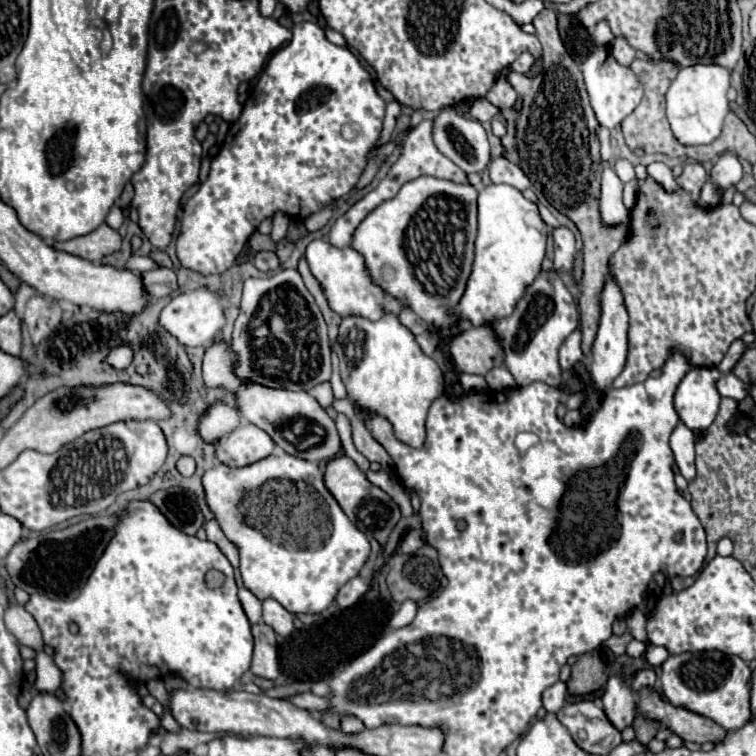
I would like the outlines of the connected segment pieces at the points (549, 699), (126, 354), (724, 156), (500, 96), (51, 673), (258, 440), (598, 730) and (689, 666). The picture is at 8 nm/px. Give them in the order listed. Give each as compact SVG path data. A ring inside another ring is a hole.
M557 681L557 683L553 683L551 687L545 689L545 693L543 693L543 707L549 713L557 713L563 707L565 697L567 697L567 685L563 681Z
M127 345L111 349L111 353L107 357L107 363L111 367L115 367L115 369L125 369L127 365L131 365L131 361L133 361L133 353L131 353L131 349Z
M723 151L711 169L711 181L719 191L725 191L729 185L739 183L741 175L741 163L733 151Z
M497 79L497 83L493 85L493 89L485 95L485 99L489 103L493 103L499 109L511 109L513 103L517 101L517 93L511 87L511 83L507 79Z
M37 651L37 657L35 657L35 663L37 663L37 691L57 691L61 687L61 681L63 681L63 673L61 669L55 665L53 657L47 655L45 651Z
M241 423L215 449L215 457L227 467L245 467L265 459L275 449L273 439L253 423Z
M593 701L567 703L557 719L569 729L573 741L591 755L607 755L621 743L621 731Z
M681 653L671 655L661 667L661 687L665 699L675 707L685 707L697 715L709 717L723 729L733 731L751 719L749 693L751 669L735 655L725 653Z

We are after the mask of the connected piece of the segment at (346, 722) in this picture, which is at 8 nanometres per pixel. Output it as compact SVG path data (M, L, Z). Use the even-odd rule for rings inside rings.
M343 715L343 717L341 717L341 729L343 729L345 733L357 733L357 731L363 731L365 727L355 715Z

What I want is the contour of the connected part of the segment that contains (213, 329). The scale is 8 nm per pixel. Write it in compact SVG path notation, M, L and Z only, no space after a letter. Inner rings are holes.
M199 287L187 293L181 293L171 299L171 303L161 311L159 317L161 325L179 339L179 343L197 347L213 341L213 337L223 329L225 325L225 309L221 305L221 293L213 291L209 287Z

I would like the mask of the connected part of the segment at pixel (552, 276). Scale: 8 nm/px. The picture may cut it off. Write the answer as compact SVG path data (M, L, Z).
M555 269L541 271L535 283L527 285L525 295L515 305L515 311L509 317L489 323L499 347L503 347L503 365L511 371L517 385L529 385L533 381L543 381L551 387L561 383L559 367L559 347L571 331L579 325L577 305L563 285Z

